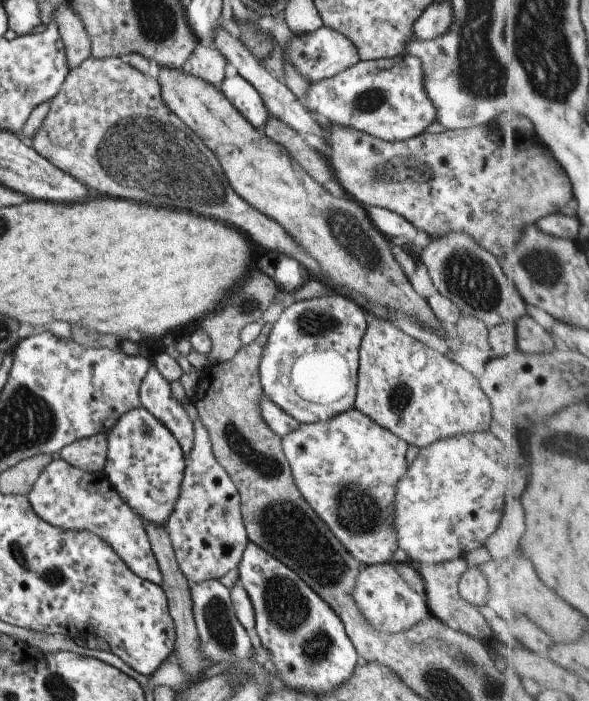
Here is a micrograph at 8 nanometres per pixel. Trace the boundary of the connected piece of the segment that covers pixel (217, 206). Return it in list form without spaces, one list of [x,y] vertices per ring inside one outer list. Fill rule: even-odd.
[[[88,57],[79,66],[67,72],[59,92],[49,101],[49,109],[37,132],[29,138],[31,149],[55,168],[85,184],[94,194],[113,198],[143,200],[155,206],[183,208],[197,212],[243,230],[255,244],[285,254],[305,254],[301,246],[277,222],[261,216],[255,208],[245,204],[226,180],[215,156],[194,133],[161,100],[161,84],[156,78],[133,70],[120,58],[95,60]]]

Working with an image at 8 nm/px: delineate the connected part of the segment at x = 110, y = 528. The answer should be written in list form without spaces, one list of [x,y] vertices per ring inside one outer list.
[[[55,456],[39,472],[39,477],[26,496],[33,506],[33,512],[47,524],[58,530],[87,530],[99,536],[113,548],[113,552],[135,576],[155,585],[161,584],[161,572],[151,552],[140,517],[124,504],[102,472],[91,474],[81,471]]]

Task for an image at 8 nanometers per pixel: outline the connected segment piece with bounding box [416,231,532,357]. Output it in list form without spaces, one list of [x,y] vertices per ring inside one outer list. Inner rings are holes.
[[[453,231],[435,238],[427,236],[427,246],[416,258],[425,266],[436,290],[457,306],[461,317],[473,318],[489,328],[486,340],[490,357],[515,354],[520,350],[516,322],[532,310],[516,285],[515,273],[512,282],[507,283],[500,260],[495,255],[463,231]]]

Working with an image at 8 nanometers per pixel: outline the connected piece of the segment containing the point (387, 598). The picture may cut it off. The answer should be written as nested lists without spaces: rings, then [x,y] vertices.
[[[391,562],[361,566],[353,586],[353,600],[369,626],[383,634],[397,634],[429,616],[424,598],[401,580]]]

